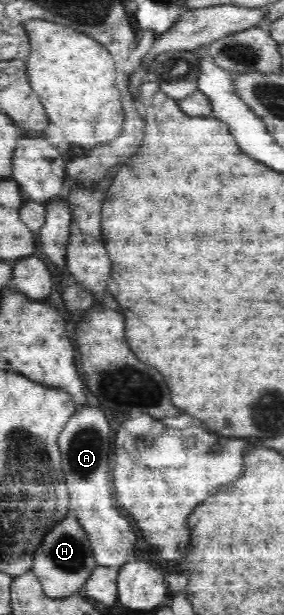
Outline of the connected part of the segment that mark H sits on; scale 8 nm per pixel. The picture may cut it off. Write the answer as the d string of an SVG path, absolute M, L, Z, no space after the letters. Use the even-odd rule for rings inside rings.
M69 516L59 521L44 535L40 549L31 561L31 570L42 585L42 593L46 597L59 599L80 594L91 572L98 566L95 561L89 536L77 523L77 518Z

